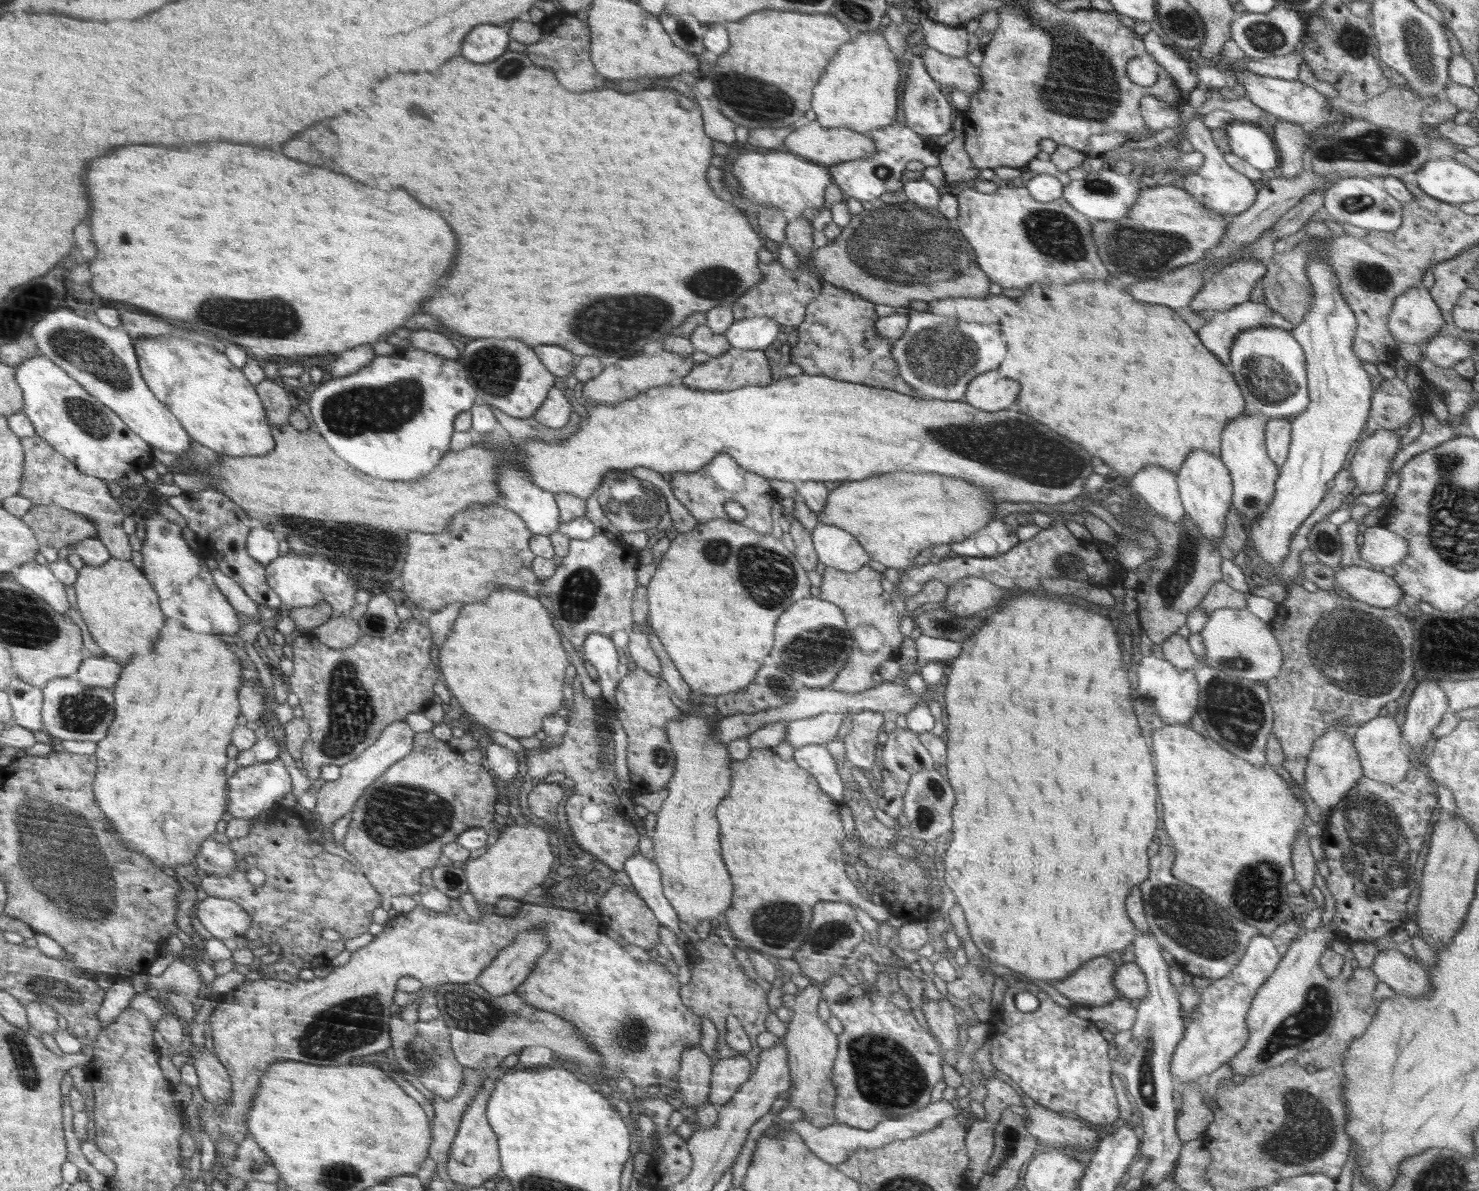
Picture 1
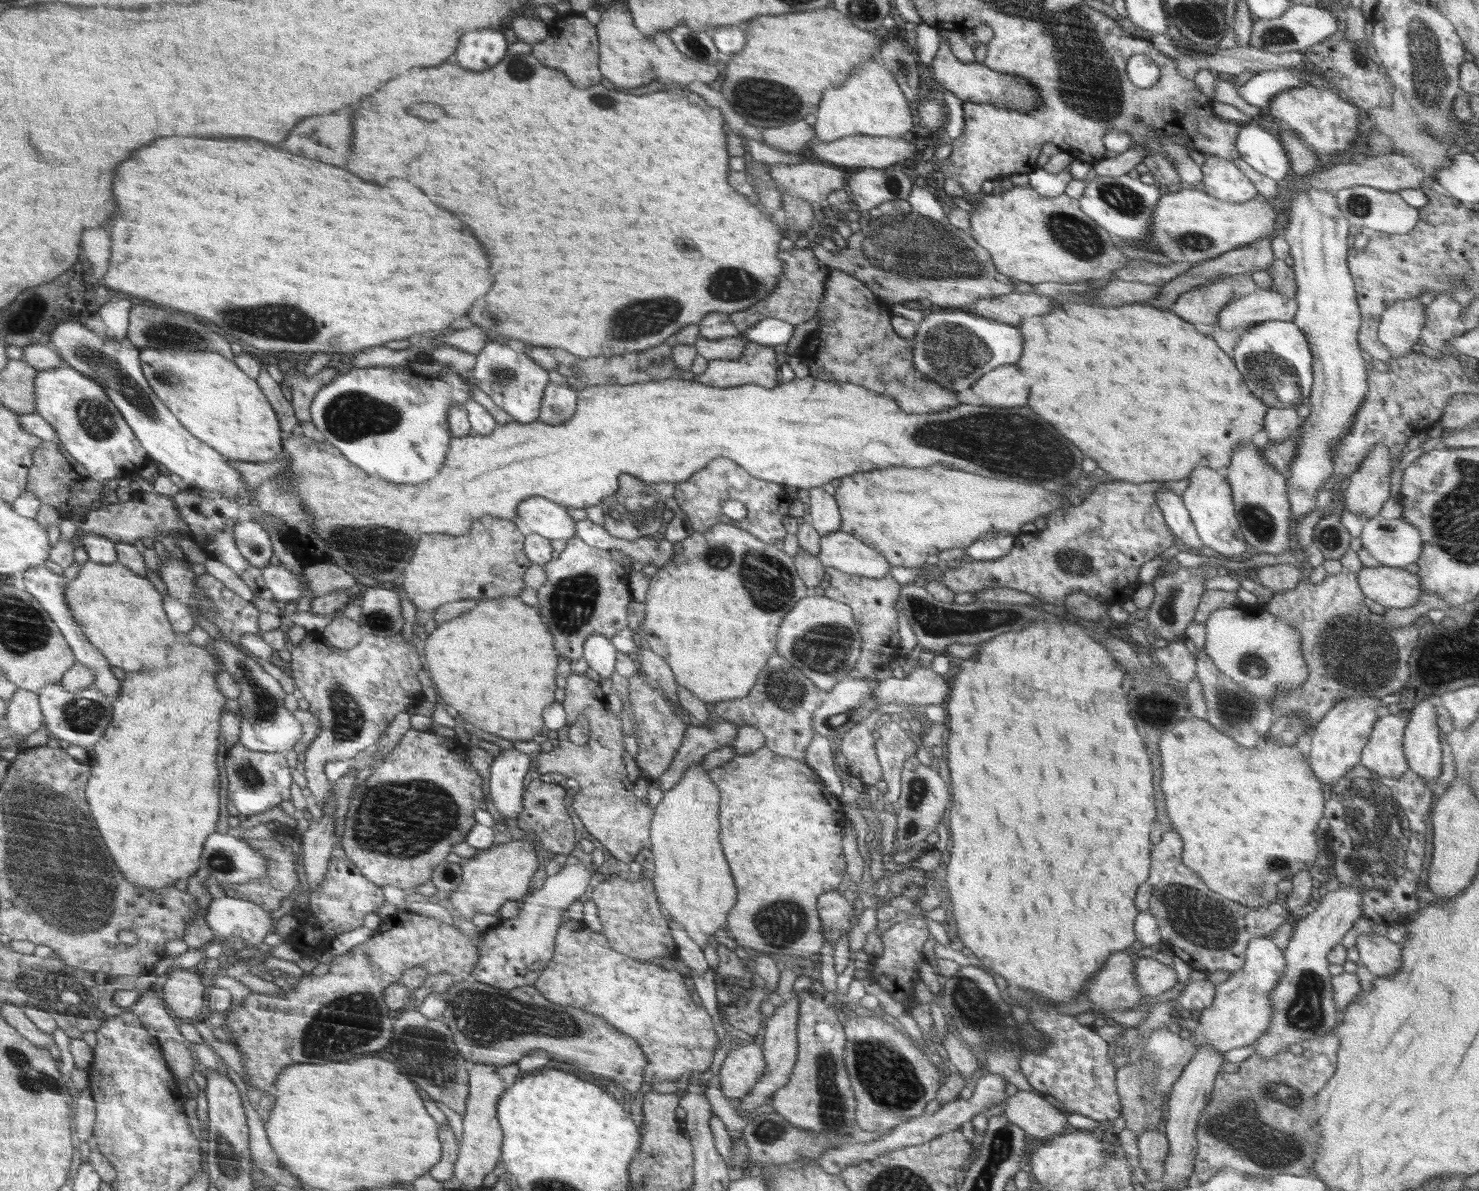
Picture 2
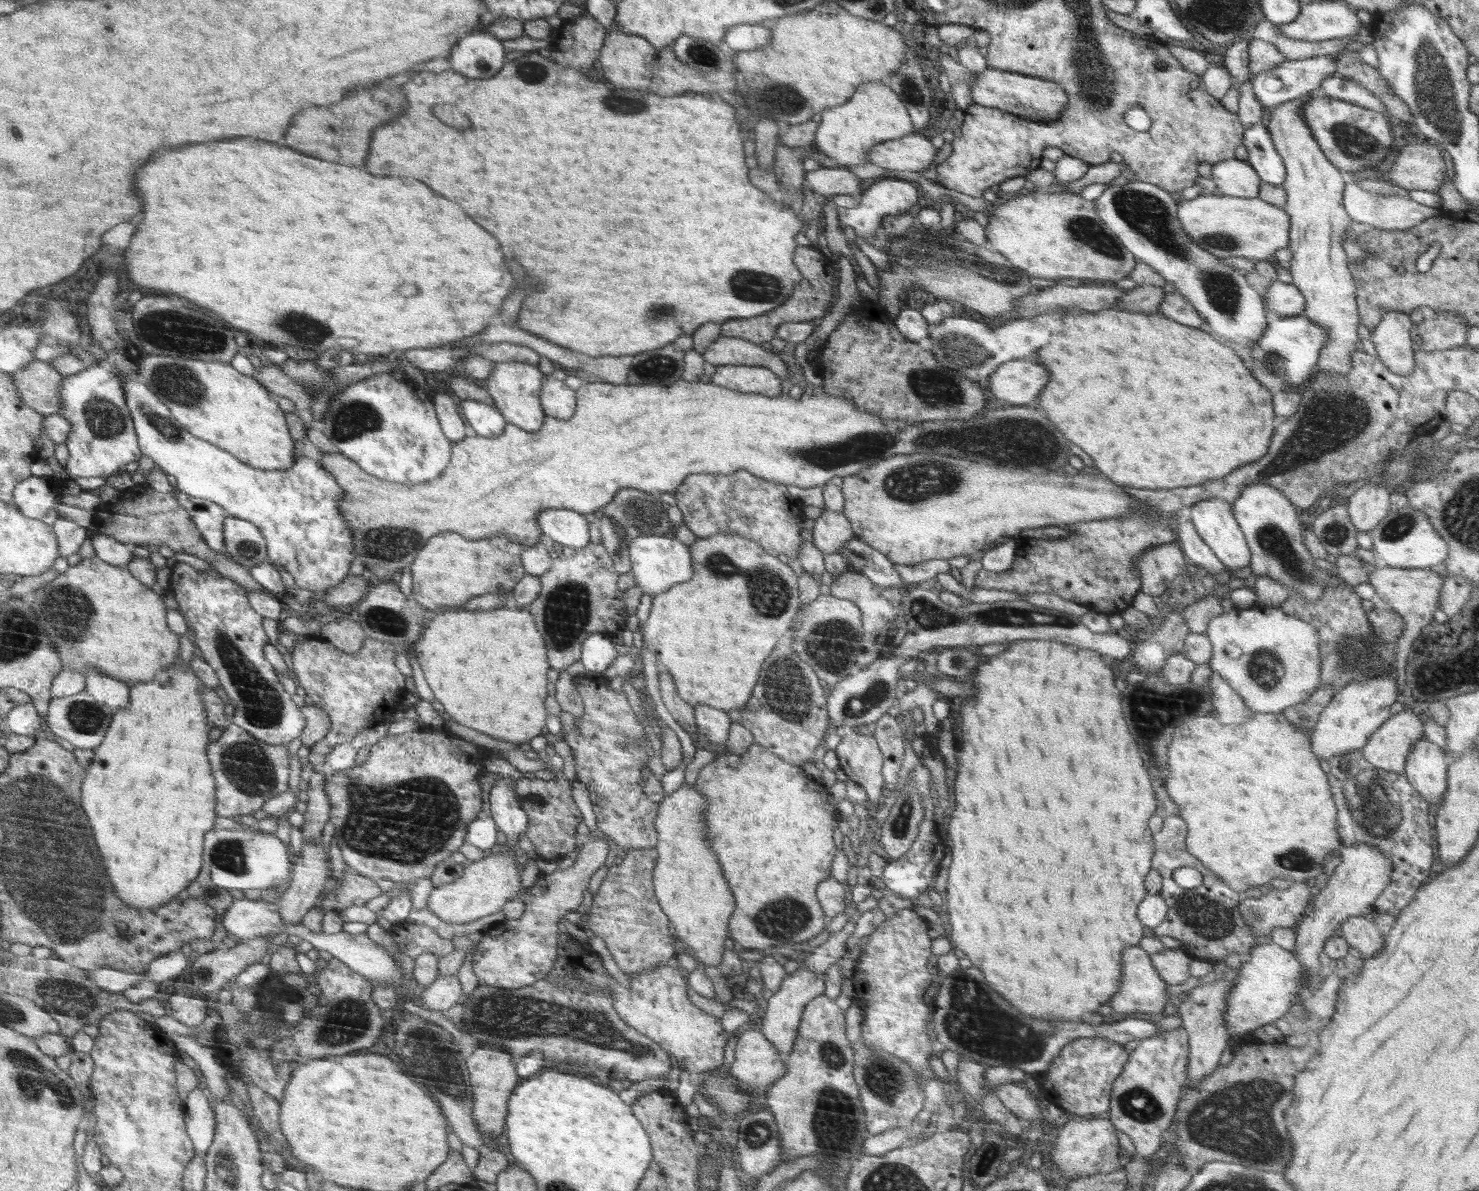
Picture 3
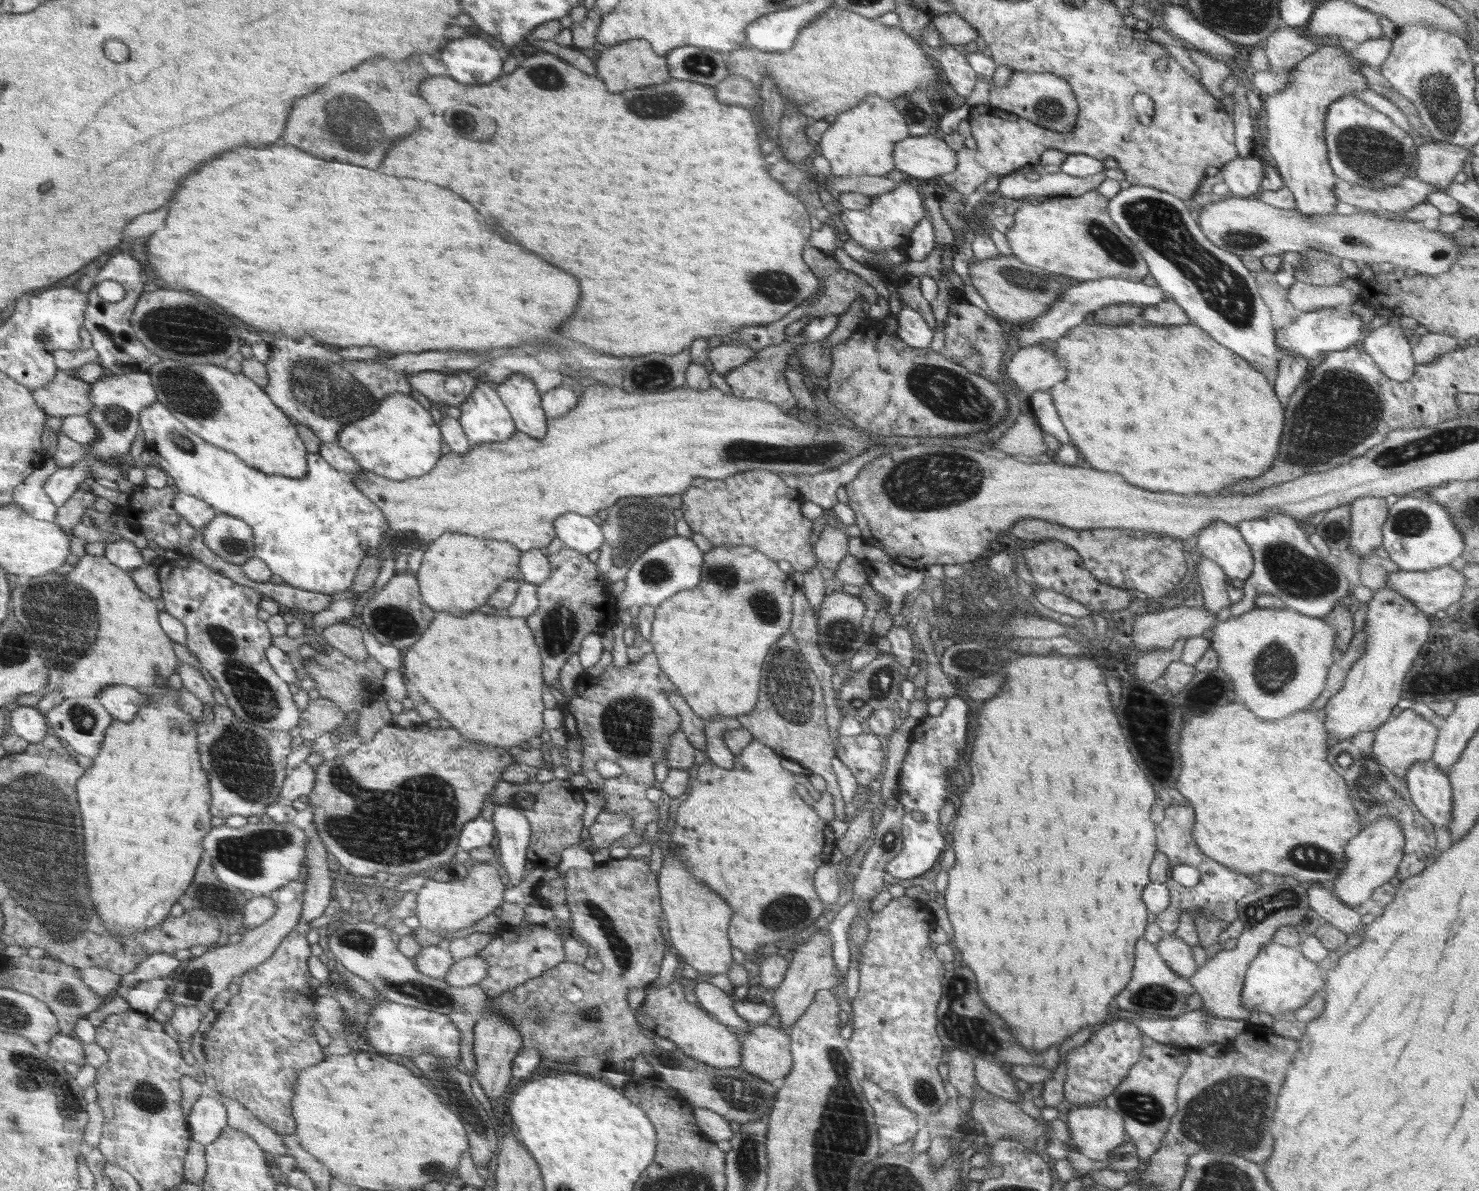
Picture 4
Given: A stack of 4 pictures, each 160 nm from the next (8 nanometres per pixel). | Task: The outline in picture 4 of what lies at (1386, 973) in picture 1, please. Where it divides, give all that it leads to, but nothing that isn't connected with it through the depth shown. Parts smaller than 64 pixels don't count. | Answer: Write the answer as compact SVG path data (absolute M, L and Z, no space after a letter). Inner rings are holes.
M1320 881L1312 882L1312 887L1307 890L1307 898L1309 908L1344 934L1365 933L1366 926L1362 925L1361 915L1357 909L1343 904L1334 892L1323 887Z

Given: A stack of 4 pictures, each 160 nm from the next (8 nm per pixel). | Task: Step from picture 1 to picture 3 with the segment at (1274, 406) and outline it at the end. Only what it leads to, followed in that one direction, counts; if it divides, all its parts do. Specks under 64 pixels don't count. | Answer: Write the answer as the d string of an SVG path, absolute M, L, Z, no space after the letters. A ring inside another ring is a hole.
M1304 315L1282 317L1267 326L1261 336L1262 340L1250 350L1250 372L1252 376L1270 392L1282 392L1288 384L1304 386L1316 374L1317 359L1327 338L1327 328L1308 321Z

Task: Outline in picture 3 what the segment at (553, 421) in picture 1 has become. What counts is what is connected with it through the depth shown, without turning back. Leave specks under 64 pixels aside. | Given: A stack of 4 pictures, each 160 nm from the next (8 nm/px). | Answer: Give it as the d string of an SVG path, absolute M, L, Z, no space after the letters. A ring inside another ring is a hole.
M546 381L542 389L542 406L545 407L546 416L568 420L574 415L576 405L575 390L570 389L564 381Z

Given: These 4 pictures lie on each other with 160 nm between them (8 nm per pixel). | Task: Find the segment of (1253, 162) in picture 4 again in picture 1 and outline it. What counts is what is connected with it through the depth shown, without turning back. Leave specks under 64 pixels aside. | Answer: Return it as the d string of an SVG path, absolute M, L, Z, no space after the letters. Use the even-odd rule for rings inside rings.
M1194 117L1192 121L1188 121L1182 135L1195 149L1204 154L1204 163L1197 173L1179 178L1176 185L1189 191L1190 196L1199 200L1205 208L1213 210L1216 214L1228 214L1230 218L1236 217L1254 204L1259 190L1254 187L1251 178L1244 176L1238 170L1234 170L1223 159L1217 144L1213 141L1211 129L1208 129L1202 121L1202 117Z

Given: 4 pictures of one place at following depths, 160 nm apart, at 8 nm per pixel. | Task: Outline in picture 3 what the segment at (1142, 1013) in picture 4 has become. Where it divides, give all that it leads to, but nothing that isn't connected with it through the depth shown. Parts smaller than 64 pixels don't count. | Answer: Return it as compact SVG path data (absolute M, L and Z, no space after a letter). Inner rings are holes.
M1139 945L1124 951L1124 961L1121 962L1121 985L1119 991L1109 998L1107 1004L1114 1012L1133 1014L1134 1012L1157 1014L1162 1013L1169 997L1166 996L1166 984L1159 978L1157 970L1152 966L1149 954Z

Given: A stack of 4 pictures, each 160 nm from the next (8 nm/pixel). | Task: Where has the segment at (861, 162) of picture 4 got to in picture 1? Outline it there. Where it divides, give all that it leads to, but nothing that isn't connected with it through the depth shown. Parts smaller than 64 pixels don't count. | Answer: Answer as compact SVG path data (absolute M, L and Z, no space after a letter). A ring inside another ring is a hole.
M881 31L857 34L830 62L818 90L814 88L814 112L823 127L847 128L862 134L896 122L900 70L896 56Z

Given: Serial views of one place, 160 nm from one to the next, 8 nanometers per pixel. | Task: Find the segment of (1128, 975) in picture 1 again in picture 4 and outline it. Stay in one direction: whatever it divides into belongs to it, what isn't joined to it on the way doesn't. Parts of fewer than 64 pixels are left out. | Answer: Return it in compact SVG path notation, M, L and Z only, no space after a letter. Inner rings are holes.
M1175 933L1166 934L1155 947L1170 970L1178 976L1189 979L1197 971L1192 946L1176 937Z

